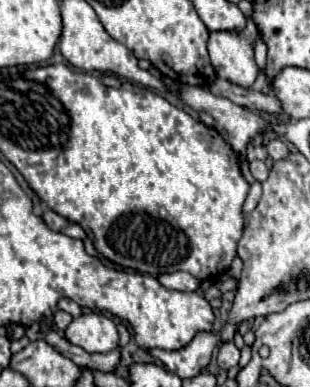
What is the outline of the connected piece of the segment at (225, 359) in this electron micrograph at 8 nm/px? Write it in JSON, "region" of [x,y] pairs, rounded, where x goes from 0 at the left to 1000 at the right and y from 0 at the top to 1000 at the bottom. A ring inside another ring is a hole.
{"region":[[[723,884],[710,894],[710,904],[703,904],[703,941],[710,941],[710,951],[735,956],[735,951],[761,946],[768,930],[774,930],[774,904],[761,899],[761,889],[755,884]]]}

